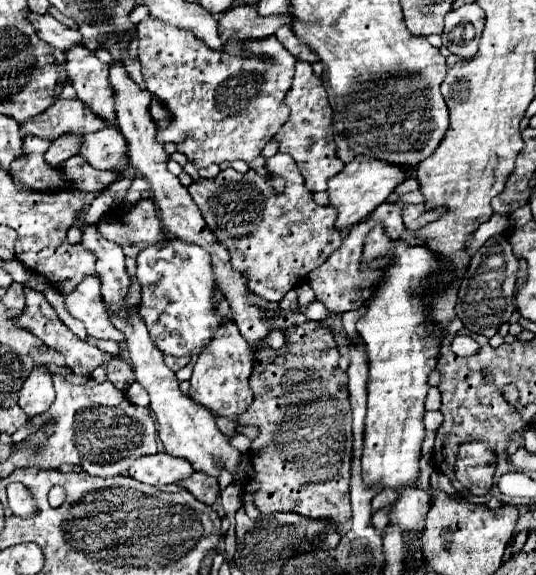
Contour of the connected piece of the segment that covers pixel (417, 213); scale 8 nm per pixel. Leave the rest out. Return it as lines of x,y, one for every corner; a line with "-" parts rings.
407,205
403,209
403,223
409,231
417,231
421,225
425,225
433,219
439,219
443,213
445,213
445,209
437,209
433,213
427,213
427,211
423,211
423,205

